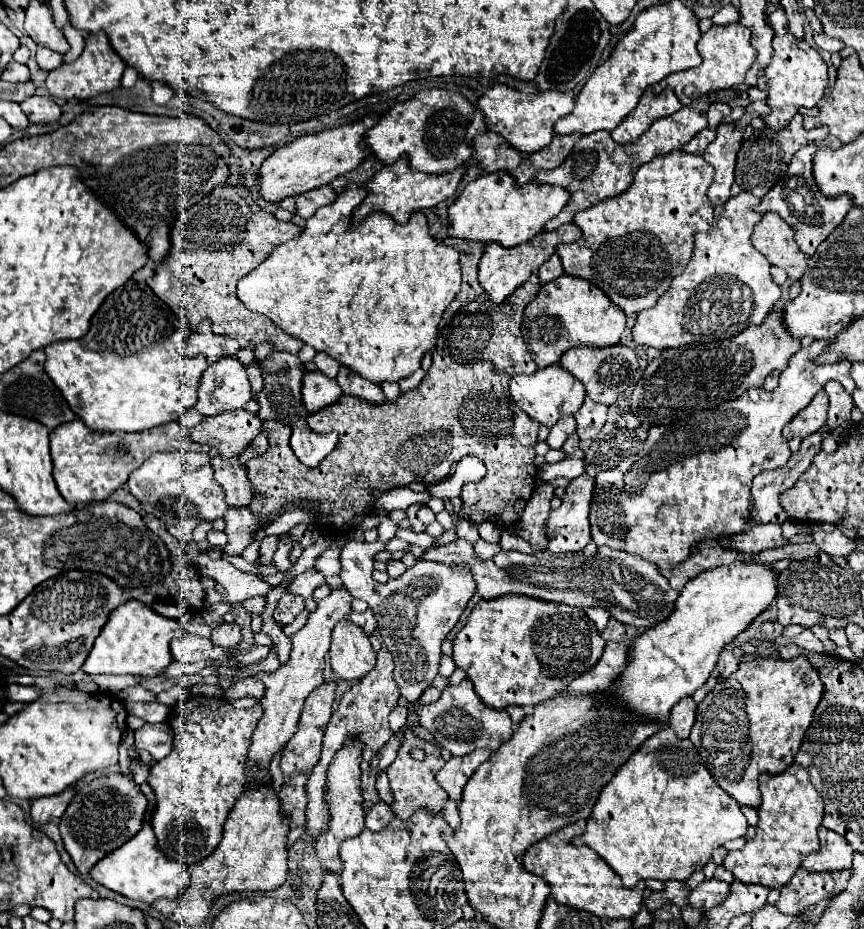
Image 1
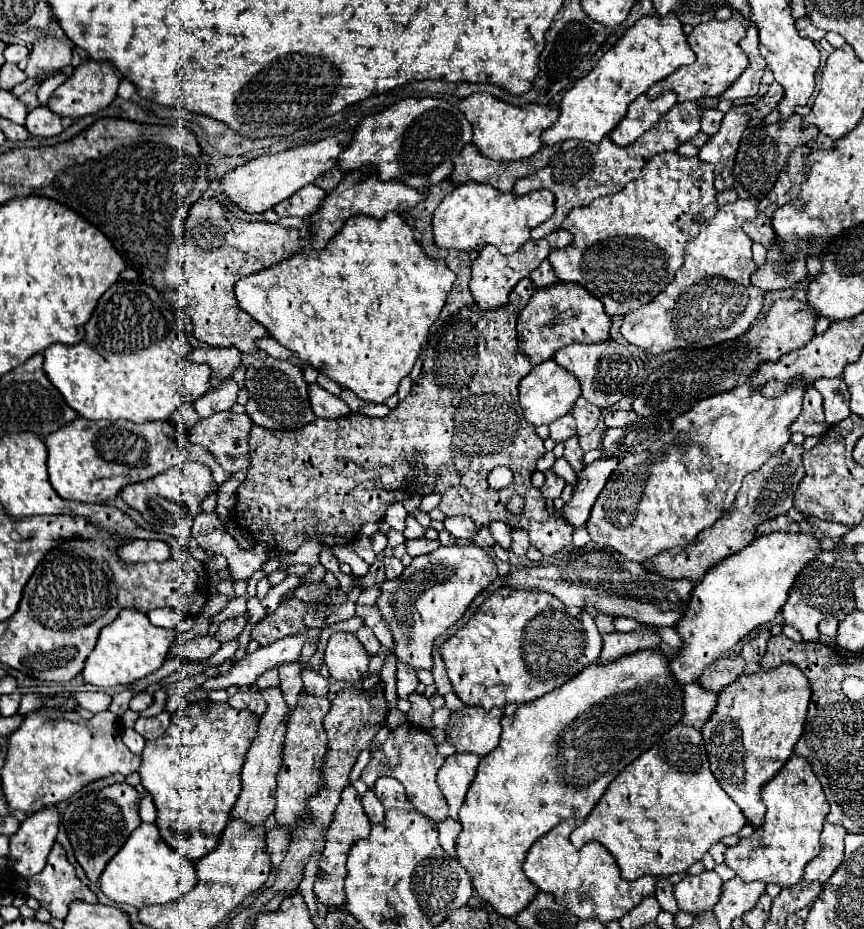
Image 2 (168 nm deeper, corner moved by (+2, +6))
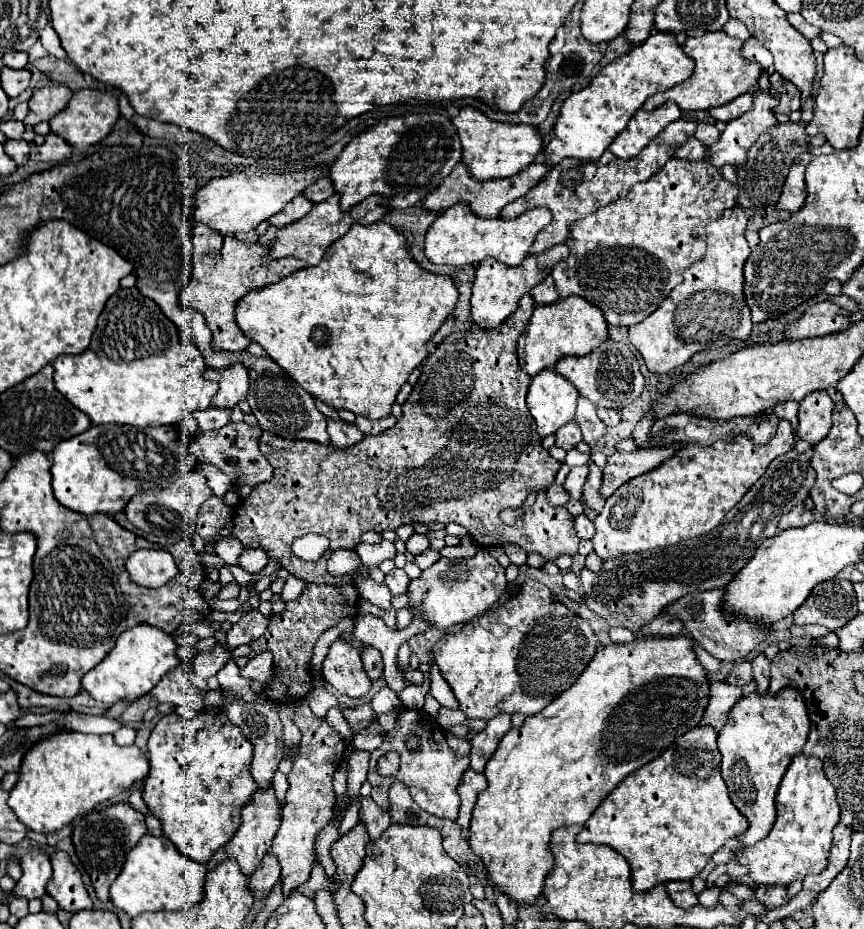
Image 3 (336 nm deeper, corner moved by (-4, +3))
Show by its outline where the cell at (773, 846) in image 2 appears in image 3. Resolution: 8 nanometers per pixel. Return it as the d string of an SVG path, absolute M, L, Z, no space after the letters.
M797 754L781 780L775 806L777 820L767 838L735 852L737 862L749 870L747 876L757 884L791 884L803 880L807 874L823 872L831 846L831 830L839 822L837 794L823 776L823 762L815 756Z

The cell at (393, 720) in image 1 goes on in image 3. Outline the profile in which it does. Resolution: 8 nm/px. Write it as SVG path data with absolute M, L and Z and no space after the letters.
M354 797L352 805L344 813L340 822L340 833L347 833L355 824L357 824L359 819L359 808L360 808L360 797Z

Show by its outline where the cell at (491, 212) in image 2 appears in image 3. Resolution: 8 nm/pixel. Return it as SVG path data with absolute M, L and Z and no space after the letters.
M459 202L447 210L443 210L435 222L429 226L425 236L425 256L433 264L479 264L483 258L493 256L499 262L509 266L519 266L527 256L537 232L551 222L551 212L545 208L533 208L521 214L521 218L503 220L503 218L479 218L467 202Z

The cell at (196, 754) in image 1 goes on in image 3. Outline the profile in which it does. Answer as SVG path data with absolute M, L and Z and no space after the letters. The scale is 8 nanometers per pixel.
M203 708L193 720L177 712L159 718L147 740L149 776L143 784L147 808L161 820L163 834L191 860L209 862L237 832L241 806L257 790L251 778L251 742L229 722L223 708Z

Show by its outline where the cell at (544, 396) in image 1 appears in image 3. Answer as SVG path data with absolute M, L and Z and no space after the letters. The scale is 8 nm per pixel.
M553 368L541 370L533 376L527 392L527 408L537 424L537 434L541 438L555 434L561 426L569 424L575 414L579 392L567 378L563 378Z

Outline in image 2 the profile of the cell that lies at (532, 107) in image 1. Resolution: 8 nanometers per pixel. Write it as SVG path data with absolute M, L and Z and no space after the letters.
M473 93L459 101L459 111L465 113L465 119L473 127L473 145L477 151L493 161L511 163L521 161L531 155L535 155L541 149L541 133L549 129L559 111L551 109L547 105L533 105L533 107L513 107L509 103L503 103L489 93Z

